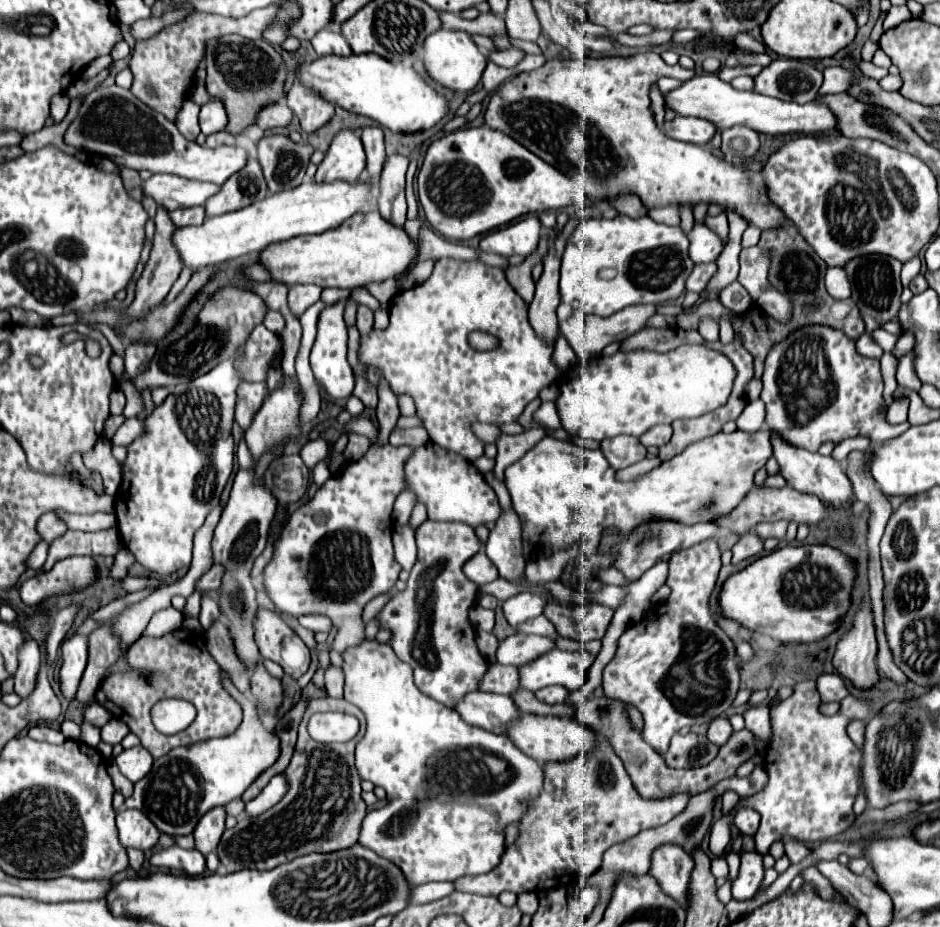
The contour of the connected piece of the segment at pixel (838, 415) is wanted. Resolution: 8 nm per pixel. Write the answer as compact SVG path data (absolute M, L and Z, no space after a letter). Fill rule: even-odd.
M807 326L779 342L765 360L761 400L767 406L767 428L785 442L817 452L827 440L845 440L865 434L873 442L887 442L909 428L909 422L893 426L879 412L883 402L881 366L875 358L859 356L855 342L841 330Z

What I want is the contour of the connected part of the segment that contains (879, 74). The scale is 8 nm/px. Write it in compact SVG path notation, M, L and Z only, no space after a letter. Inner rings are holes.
M859 62L859 68L863 68L863 72L865 72L869 78L875 78L875 80L881 80L883 76L889 74L885 68L875 66L873 62Z

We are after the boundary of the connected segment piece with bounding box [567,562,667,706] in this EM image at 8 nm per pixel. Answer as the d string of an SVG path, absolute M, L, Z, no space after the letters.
M659 562L659 564L655 564L651 570L647 570L639 580L635 580L633 584L629 584L627 592L625 592L625 598L623 598L621 606L615 610L615 616L613 616L613 620L611 620L611 624L609 624L609 628L607 628L607 634L605 634L603 640L601 640L601 642L603 642L603 648L601 648L601 652L597 654L593 666L589 668L589 674L587 674L587 680L585 680L583 688L571 692L569 698L567 698L567 704L571 704L571 706L579 706L579 702L585 702L585 700L593 694L593 690L601 686L603 668L611 662L611 656L615 656L615 648L617 648L617 640L619 640L619 636L627 630L627 624L631 624L633 620L641 620L641 618L643 618L643 612L647 612L647 610L651 608L651 596L653 596L663 584L665 584L665 580L667 580L667 562Z

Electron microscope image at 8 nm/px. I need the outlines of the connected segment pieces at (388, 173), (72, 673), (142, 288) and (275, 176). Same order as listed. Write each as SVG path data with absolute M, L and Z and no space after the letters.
M389 156L385 168L381 172L379 184L379 214L391 224L401 226L407 220L407 202L405 202L405 172L409 166L409 158L405 156Z
M73 634L61 646L63 664L59 670L59 688L65 700L75 700L79 680L87 664L87 636Z
M159 208L157 216L155 216L155 226L157 226L157 230L155 230L155 236L153 236L153 250L151 250L149 260L147 260L147 264L145 264L139 280L137 280L135 300L129 306L131 312L135 312L137 316L143 316L143 312L147 312L147 308L155 308L155 304L161 304L163 302L163 298L167 296L167 292L171 290L173 282L177 280L177 276L181 274L181 268L183 268L181 258L179 258L177 250L171 244L171 234L173 234L175 226L169 220L165 208Z
M269 134L259 140L259 162L271 192L293 188L303 182L307 164L315 148L305 142L293 142L285 134Z

